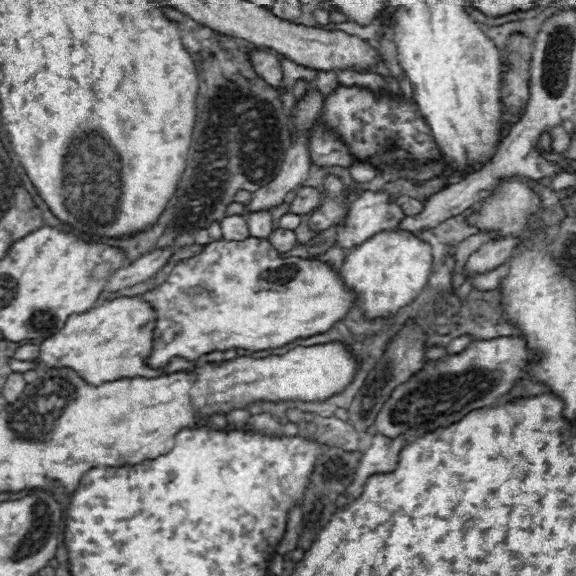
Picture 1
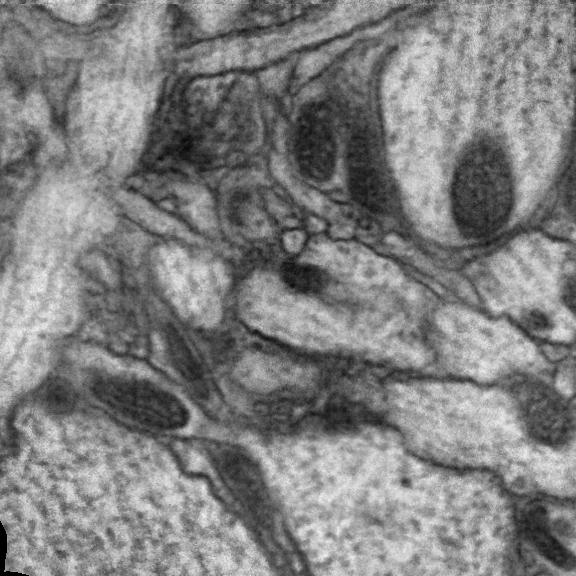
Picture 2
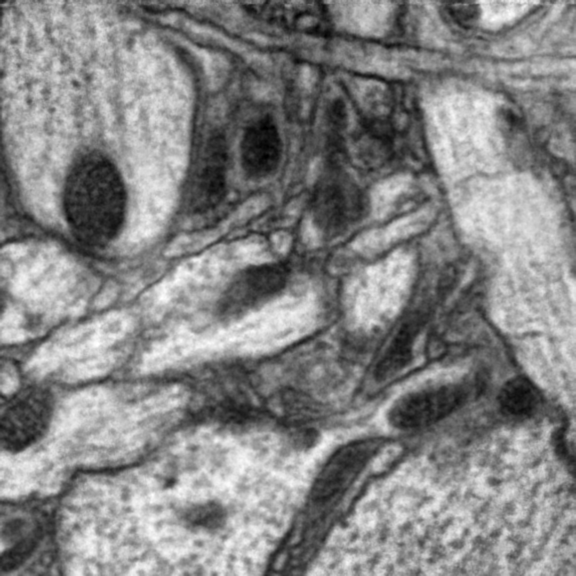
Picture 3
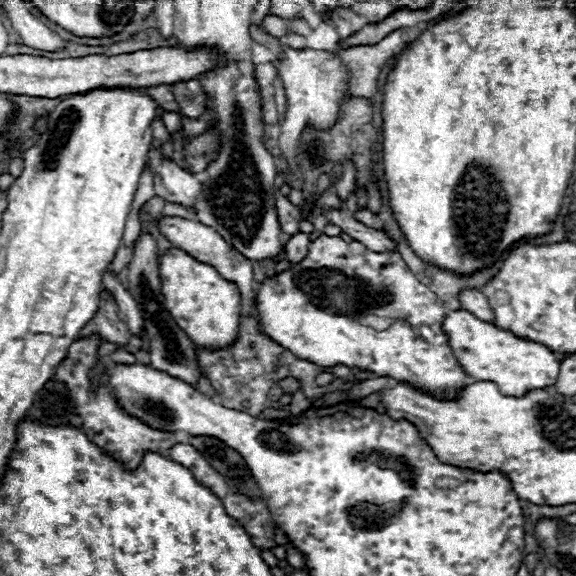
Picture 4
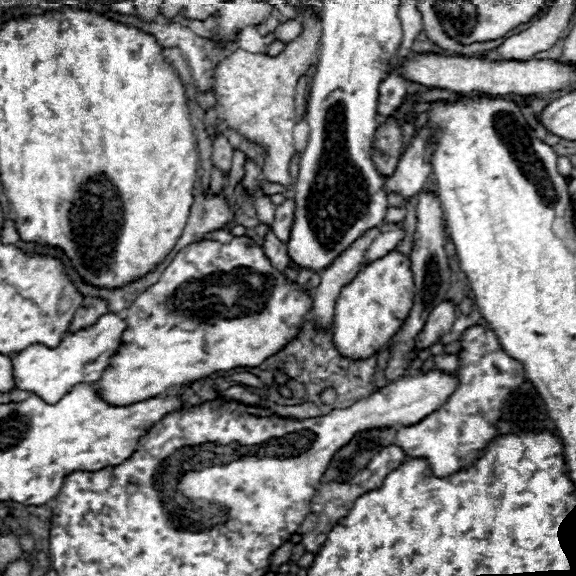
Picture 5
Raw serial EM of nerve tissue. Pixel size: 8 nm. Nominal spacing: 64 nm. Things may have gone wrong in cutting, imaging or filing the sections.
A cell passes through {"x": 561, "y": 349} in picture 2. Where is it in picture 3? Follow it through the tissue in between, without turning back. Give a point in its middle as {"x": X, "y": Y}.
{"x": 14, "y": 355}

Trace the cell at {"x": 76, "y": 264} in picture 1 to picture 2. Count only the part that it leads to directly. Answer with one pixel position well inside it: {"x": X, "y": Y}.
{"x": 542, "y": 283}

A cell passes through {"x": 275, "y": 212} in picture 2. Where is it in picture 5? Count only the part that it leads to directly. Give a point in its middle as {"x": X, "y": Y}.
{"x": 285, "y": 213}

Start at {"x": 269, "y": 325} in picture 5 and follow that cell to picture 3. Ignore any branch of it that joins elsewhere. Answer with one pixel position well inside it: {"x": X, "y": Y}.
{"x": 260, "y": 306}

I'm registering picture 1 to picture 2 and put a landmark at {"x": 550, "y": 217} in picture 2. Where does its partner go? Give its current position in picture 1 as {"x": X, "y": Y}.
{"x": 25, "y": 217}

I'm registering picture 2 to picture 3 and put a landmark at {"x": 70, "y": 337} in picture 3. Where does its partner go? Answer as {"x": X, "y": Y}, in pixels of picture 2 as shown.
{"x": 505, "y": 337}

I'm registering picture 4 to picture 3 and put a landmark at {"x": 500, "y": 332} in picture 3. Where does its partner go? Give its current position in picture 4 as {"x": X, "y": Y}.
{"x": 75, "y": 332}

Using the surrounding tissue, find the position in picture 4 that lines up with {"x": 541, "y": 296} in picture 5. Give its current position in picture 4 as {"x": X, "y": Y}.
{"x": 34, "y": 296}

